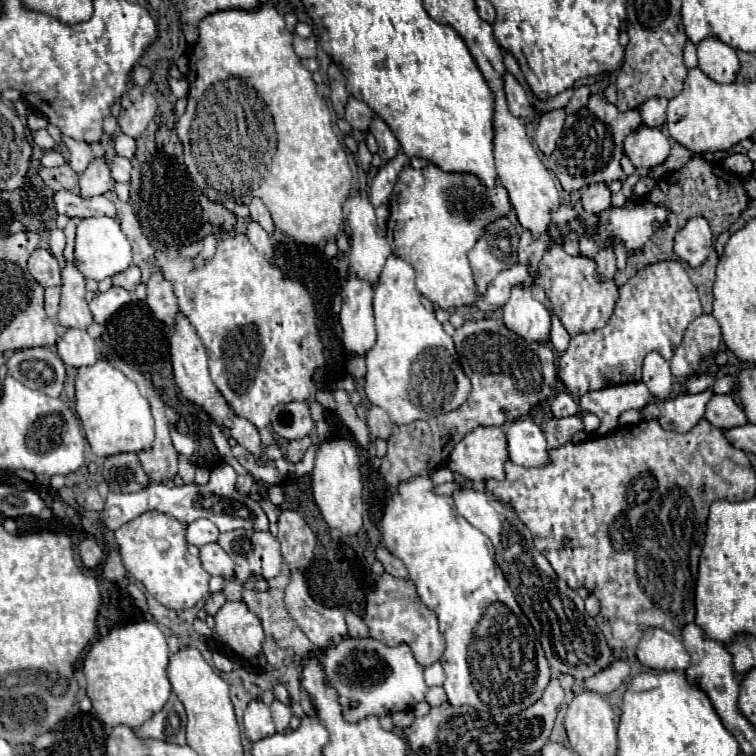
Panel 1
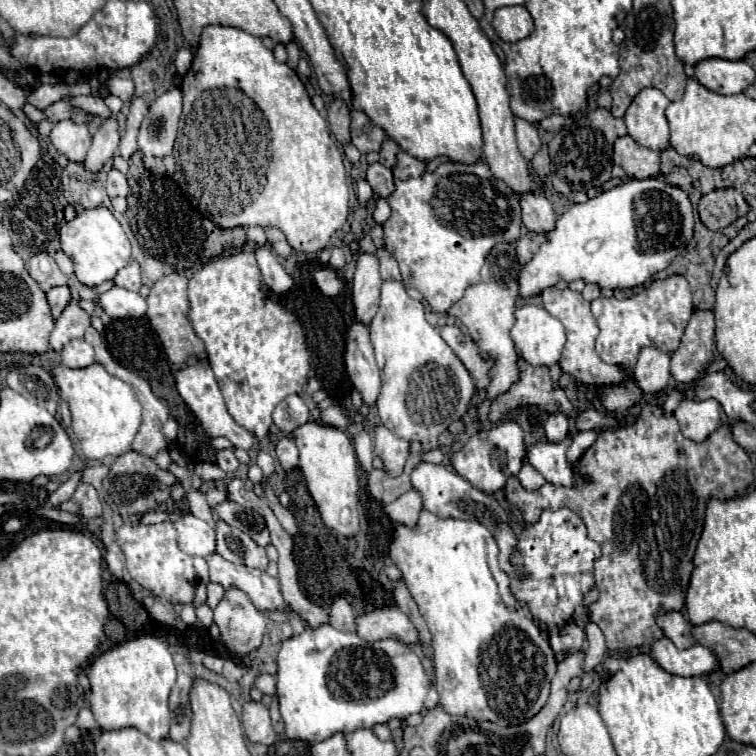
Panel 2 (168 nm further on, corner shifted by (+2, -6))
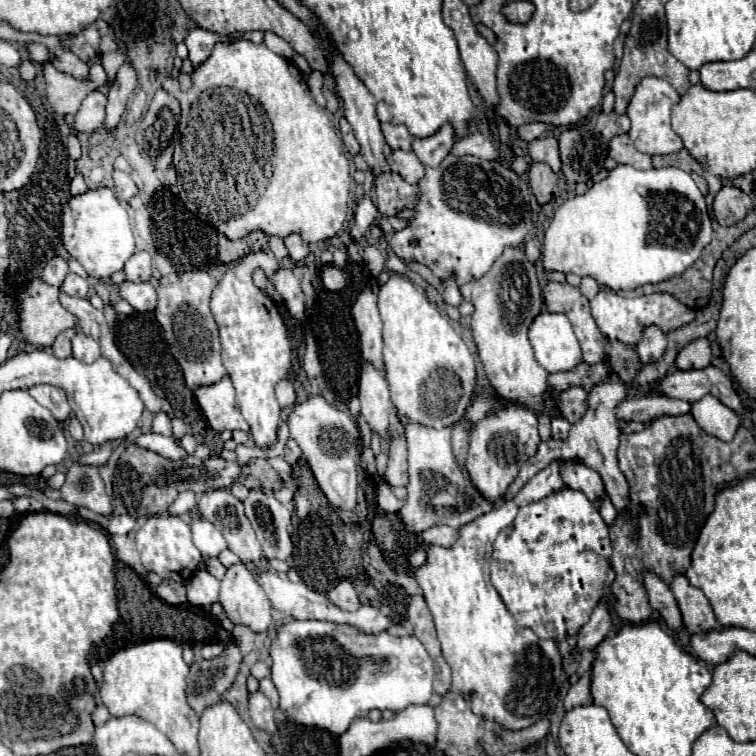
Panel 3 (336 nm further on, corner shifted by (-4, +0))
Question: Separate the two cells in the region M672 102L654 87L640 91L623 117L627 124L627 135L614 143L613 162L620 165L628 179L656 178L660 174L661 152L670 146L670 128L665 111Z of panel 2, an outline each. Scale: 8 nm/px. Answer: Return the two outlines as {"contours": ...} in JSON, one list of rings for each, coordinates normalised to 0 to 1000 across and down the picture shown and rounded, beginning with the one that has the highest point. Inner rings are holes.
{"contours":[[[[865,115],[847,120],[824,155],[829,175],[848,194],[876,201],[886,193],[880,147],[889,135]]],[[[832,177],[812,189],[811,214],[820,218],[831,237],[868,235],[873,230],[874,201],[848,194]]]]}

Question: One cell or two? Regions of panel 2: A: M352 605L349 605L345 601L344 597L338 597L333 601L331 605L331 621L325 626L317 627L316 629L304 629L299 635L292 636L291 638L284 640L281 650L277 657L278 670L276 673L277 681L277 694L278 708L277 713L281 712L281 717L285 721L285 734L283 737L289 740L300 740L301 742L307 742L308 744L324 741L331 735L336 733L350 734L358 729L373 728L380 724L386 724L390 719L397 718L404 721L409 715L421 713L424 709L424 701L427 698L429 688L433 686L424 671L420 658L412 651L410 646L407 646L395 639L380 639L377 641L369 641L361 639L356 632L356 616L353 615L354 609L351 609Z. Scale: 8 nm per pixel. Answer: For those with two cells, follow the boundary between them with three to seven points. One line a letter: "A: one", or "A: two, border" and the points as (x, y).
A: two, border (329, 624), (345, 632), (355, 632)

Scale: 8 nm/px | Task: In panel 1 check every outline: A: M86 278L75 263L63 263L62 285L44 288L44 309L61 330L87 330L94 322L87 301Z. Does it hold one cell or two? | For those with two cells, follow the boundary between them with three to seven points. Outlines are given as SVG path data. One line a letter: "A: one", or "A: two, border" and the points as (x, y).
A: two, border (60, 286), (61, 292), (56, 318)

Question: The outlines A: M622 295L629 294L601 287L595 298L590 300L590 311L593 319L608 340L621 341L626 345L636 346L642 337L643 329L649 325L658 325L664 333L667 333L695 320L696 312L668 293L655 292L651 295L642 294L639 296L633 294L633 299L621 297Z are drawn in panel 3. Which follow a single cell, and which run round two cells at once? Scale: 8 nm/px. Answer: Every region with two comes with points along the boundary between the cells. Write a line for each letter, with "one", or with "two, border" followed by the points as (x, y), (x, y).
A: one

